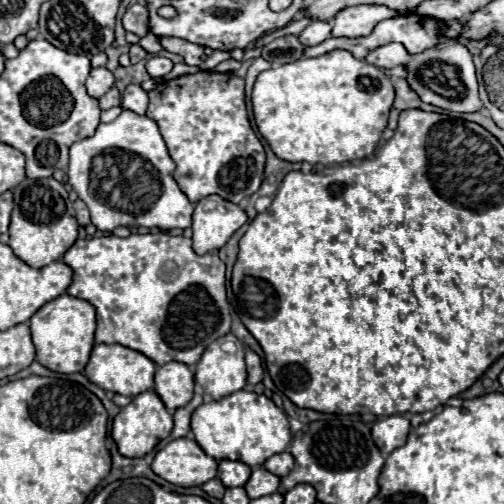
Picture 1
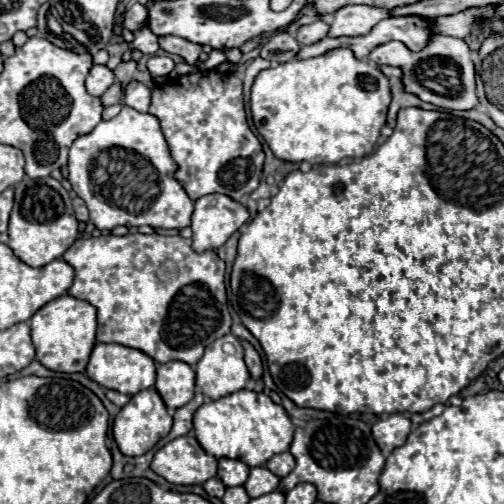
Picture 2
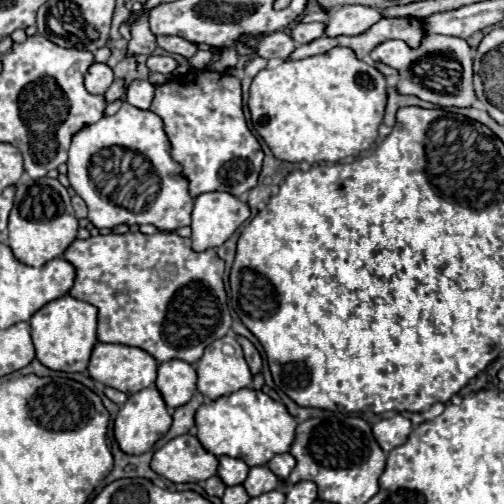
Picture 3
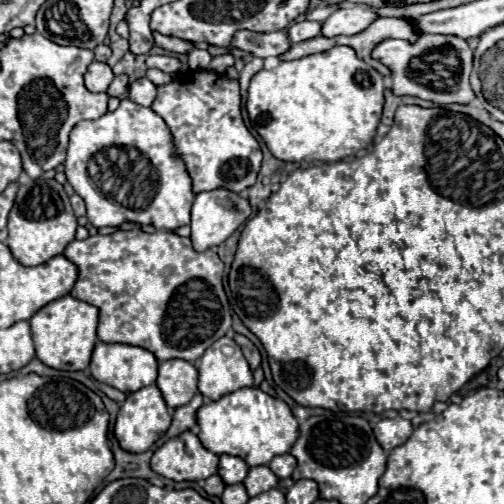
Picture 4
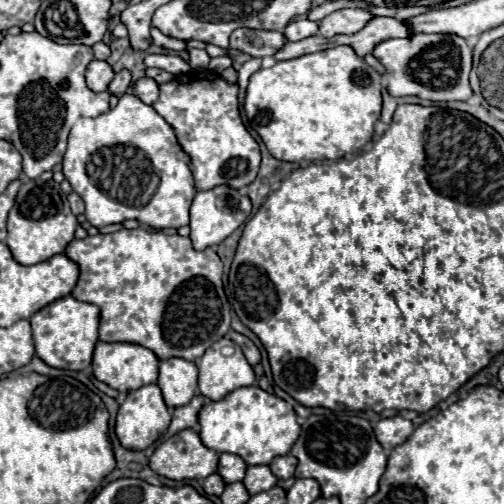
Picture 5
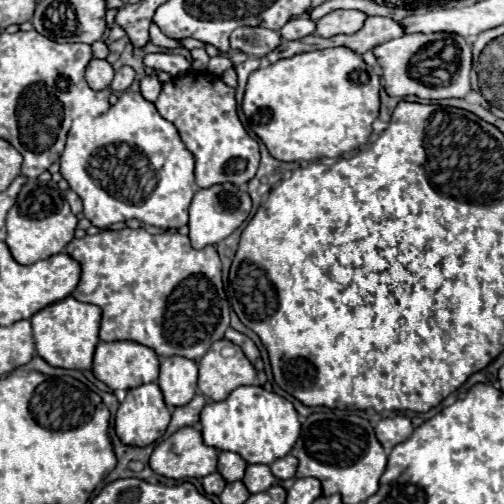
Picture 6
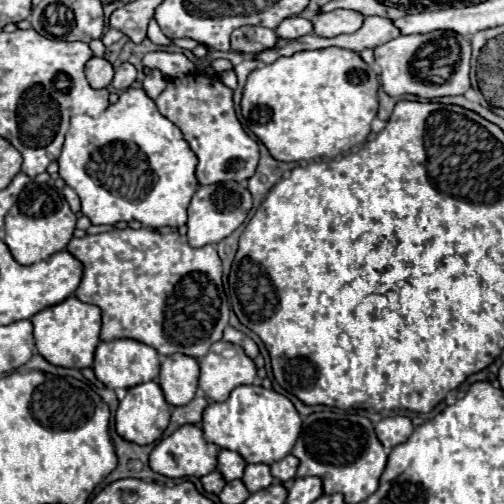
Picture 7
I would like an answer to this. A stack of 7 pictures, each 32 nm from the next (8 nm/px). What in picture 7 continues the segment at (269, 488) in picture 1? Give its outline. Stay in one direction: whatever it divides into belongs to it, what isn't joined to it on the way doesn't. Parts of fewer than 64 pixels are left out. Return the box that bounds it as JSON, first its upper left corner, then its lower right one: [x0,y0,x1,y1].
[242,464,272,494]

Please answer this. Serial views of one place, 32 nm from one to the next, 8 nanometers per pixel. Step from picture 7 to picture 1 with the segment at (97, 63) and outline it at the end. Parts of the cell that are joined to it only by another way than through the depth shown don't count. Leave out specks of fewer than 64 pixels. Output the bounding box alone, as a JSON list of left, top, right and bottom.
[86,66,114,98]

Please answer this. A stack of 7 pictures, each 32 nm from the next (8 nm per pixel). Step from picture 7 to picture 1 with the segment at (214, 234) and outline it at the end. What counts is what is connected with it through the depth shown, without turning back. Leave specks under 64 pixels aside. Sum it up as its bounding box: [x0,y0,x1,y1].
[192,194,248,254]

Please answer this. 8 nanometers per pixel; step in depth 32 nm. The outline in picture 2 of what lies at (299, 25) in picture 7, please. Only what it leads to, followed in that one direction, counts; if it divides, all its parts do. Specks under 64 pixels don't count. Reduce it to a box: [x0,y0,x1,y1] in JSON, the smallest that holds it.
[294,20,330,46]

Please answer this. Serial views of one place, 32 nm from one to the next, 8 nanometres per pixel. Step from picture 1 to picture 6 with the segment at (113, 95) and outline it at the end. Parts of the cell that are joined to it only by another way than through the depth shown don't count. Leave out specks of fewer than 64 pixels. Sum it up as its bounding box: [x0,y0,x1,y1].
[110,66,136,92]

